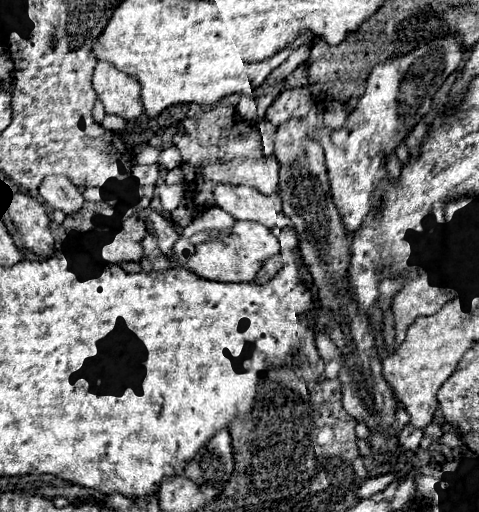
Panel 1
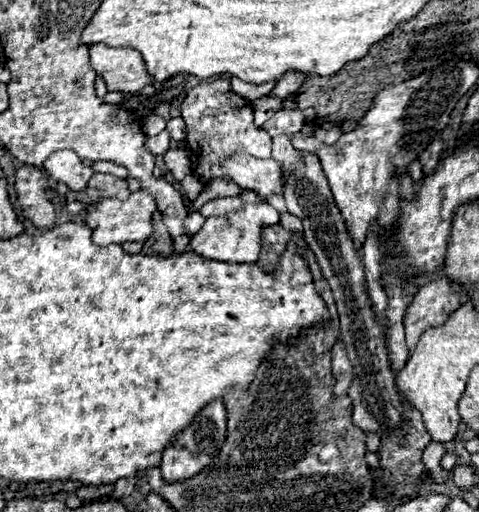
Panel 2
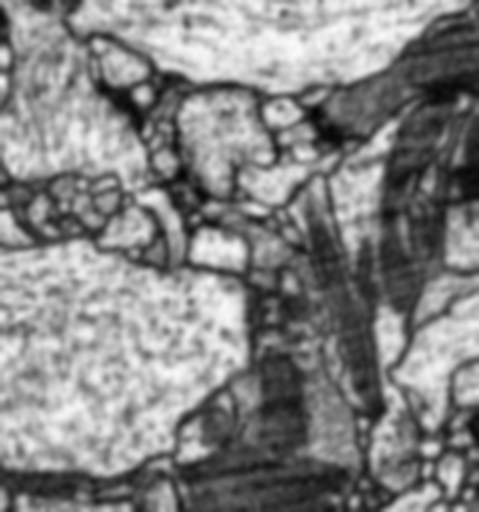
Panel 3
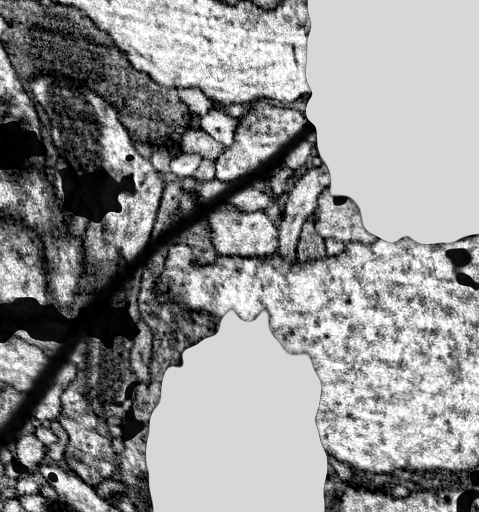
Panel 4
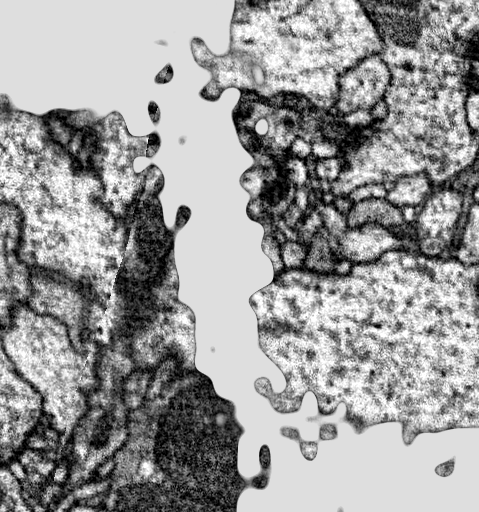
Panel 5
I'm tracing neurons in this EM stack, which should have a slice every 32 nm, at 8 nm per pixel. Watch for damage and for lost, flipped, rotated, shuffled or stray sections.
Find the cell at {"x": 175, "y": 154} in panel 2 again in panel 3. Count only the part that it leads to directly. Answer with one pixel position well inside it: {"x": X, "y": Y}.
{"x": 167, "y": 162}

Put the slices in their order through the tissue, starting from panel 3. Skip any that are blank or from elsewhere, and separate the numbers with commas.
3, 4, 2, 1, 5

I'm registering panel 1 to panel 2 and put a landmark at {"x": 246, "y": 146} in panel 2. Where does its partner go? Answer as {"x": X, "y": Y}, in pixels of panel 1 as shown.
{"x": 253, "y": 180}

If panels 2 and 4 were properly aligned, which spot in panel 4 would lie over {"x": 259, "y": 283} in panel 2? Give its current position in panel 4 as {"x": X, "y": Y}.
{"x": 216, "y": 271}

